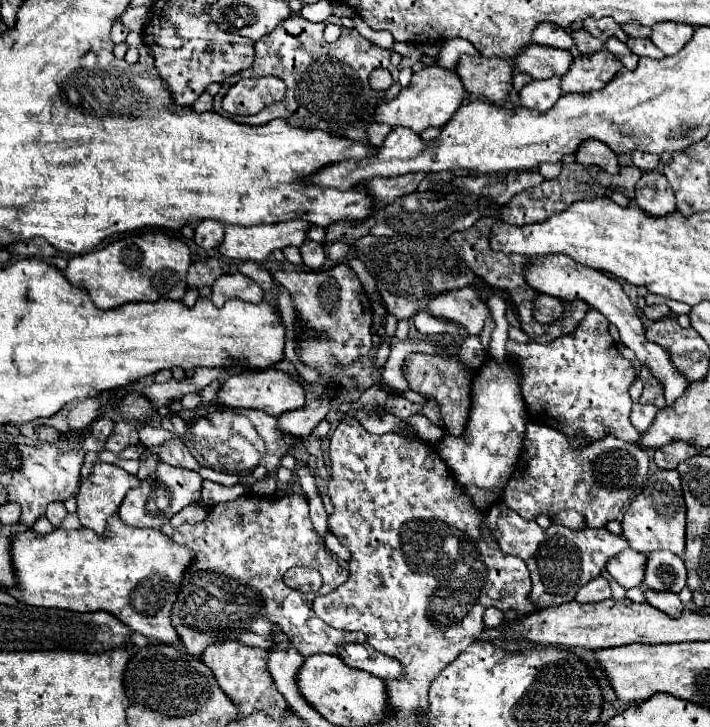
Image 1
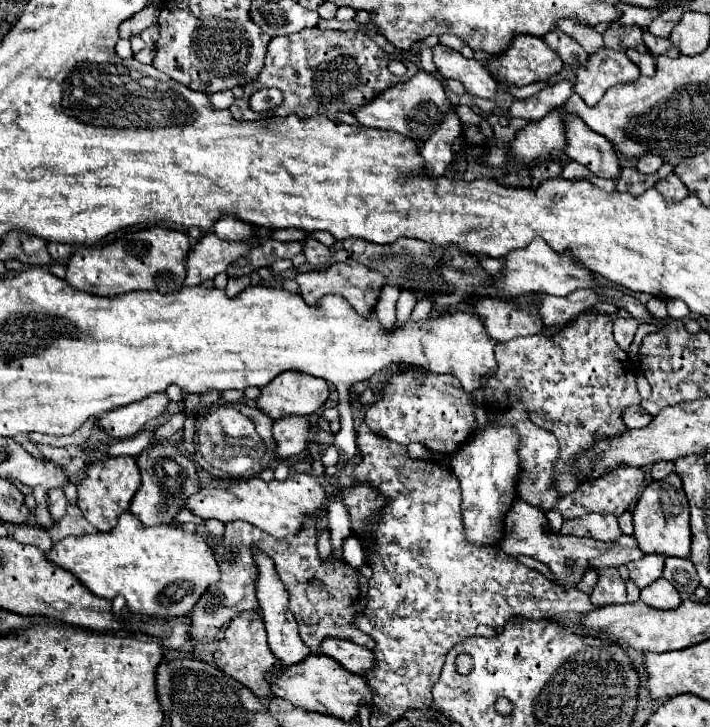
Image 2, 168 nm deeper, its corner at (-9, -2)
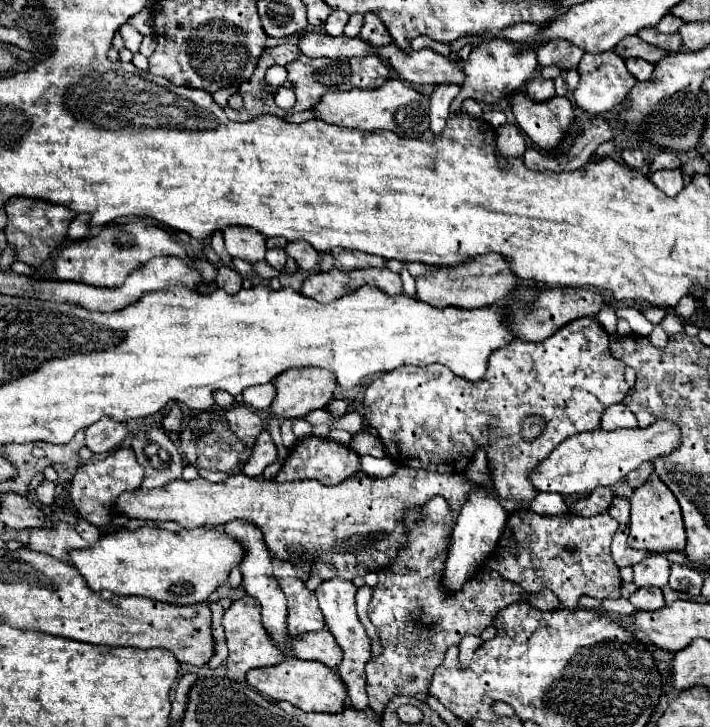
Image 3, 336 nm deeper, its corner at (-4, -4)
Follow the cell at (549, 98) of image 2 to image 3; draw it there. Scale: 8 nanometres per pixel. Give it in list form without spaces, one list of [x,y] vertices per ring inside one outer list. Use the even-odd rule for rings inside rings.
[[[534,77],[534,79],[526,85],[526,95],[528,95],[528,99],[532,99],[532,101],[536,101],[536,103],[548,101],[548,99],[556,97],[554,81],[552,81],[552,79],[540,79],[540,77]]]

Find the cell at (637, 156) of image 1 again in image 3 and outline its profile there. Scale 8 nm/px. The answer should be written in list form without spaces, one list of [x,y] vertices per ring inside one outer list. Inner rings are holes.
[[[624,149],[622,151],[622,159],[624,163],[630,167],[630,169],[642,169],[646,163],[644,163],[644,155],[640,149]]]

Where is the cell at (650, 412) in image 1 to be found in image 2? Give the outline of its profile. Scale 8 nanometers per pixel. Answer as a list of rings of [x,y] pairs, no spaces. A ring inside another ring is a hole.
[[[631,405],[627,409],[623,409],[623,423],[627,425],[627,429],[639,429],[639,427],[647,427],[651,423],[651,415],[645,413],[639,405]]]

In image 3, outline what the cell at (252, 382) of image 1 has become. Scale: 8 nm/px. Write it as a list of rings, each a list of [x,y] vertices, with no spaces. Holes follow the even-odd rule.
[[[288,369],[274,379],[276,397],[270,413],[278,419],[300,419],[314,409],[322,409],[334,397],[334,377],[322,369]]]

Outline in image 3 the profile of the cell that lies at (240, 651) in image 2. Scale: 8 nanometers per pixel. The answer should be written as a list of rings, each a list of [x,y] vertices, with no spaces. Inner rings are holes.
[[[242,597],[230,605],[230,609],[222,617],[222,625],[226,631],[226,645],[228,645],[228,659],[224,663],[226,667],[226,677],[236,679],[236,681],[246,681],[246,673],[254,667],[268,667],[268,665],[278,665],[284,661],[284,655],[274,647],[270,641],[266,629],[262,627],[260,619],[260,605],[252,597]]]

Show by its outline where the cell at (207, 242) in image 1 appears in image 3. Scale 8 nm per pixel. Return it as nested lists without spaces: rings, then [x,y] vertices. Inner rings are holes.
[[[230,225],[230,227],[222,229],[222,237],[226,243],[226,251],[232,257],[244,259],[248,263],[264,261],[266,237],[262,237],[254,229],[242,227],[242,225]]]

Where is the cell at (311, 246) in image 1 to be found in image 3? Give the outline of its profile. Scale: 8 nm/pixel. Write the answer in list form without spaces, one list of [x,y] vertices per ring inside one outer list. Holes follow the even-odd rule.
[[[298,239],[298,241],[292,241],[286,245],[286,253],[300,265],[300,269],[314,269],[318,265],[318,259],[320,259],[320,253],[306,241]]]

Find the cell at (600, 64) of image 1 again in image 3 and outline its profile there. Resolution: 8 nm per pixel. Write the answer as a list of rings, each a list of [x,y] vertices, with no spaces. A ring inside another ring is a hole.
[[[614,51],[584,53],[584,57],[578,65],[578,73],[580,73],[580,83],[574,89],[574,101],[580,109],[588,111],[590,115],[598,115],[598,113],[604,113],[604,111],[618,107],[626,99],[628,91],[636,85],[636,79],[628,73],[624,59],[618,57]]]

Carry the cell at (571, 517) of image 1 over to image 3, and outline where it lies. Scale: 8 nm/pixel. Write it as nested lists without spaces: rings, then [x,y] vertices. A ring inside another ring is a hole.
[[[530,509],[514,511],[508,517],[506,529],[500,537],[498,549],[484,563],[486,569],[498,571],[502,577],[522,585],[528,593],[552,589],[566,609],[576,609],[580,595],[596,599],[620,597],[620,571],[610,557],[610,543],[618,531],[616,519],[608,513],[598,517],[570,517],[570,513],[556,517],[542,517]],[[572,545],[572,551],[564,547]]]

